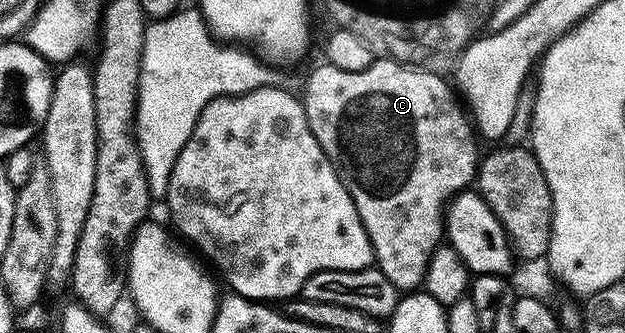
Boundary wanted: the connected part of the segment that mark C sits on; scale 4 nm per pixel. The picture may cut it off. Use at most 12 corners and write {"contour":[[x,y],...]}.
{"contour":[[311,73],[308,125],[398,292],[480,154],[455,88]]}

